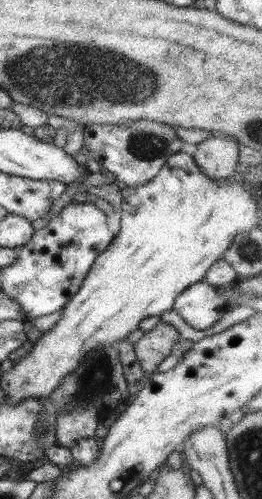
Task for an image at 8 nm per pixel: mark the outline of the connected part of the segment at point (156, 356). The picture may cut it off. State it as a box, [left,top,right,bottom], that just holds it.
[132,322,180,375]

